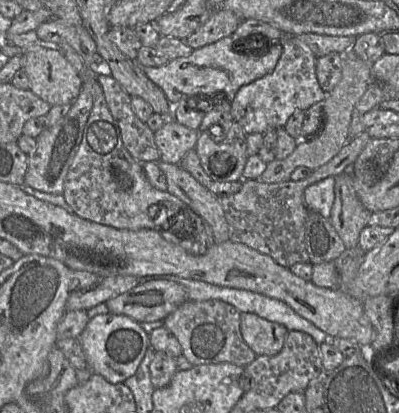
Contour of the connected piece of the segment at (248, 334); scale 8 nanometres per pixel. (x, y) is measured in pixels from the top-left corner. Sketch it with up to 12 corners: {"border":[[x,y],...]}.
{"border":[[241,313],[240,331],[257,356],[274,356],[288,329]]}

